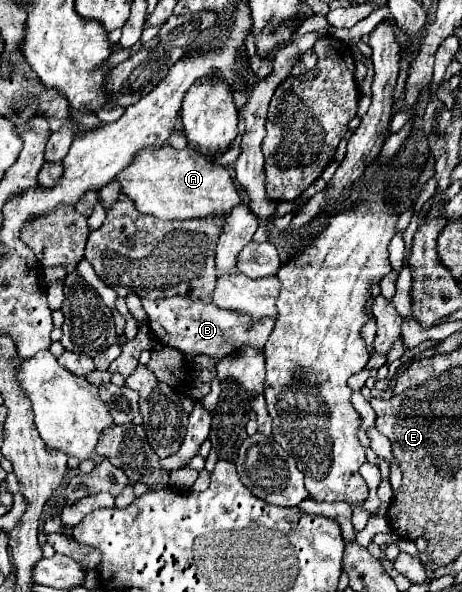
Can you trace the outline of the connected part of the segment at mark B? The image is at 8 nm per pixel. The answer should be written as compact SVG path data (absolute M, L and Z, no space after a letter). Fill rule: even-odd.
M173 296L161 300L141 298L141 306L149 318L149 326L161 344L177 348L183 354L205 354L211 360L219 362L221 358L239 352L243 346L251 346L255 350L263 350L269 334L273 332L275 318L271 320L247 320L247 316L235 316L235 312L227 312L213 302L195 300L191 296Z

